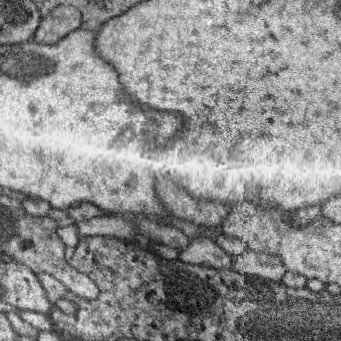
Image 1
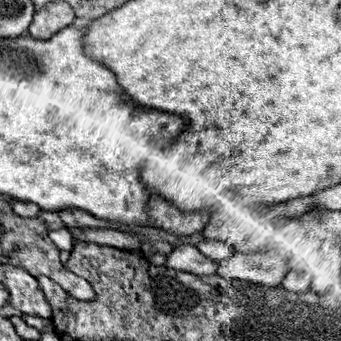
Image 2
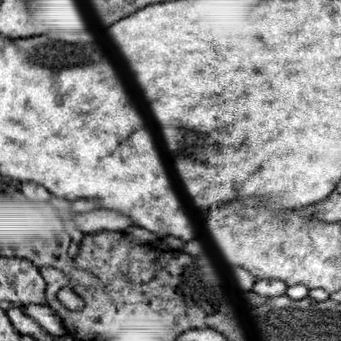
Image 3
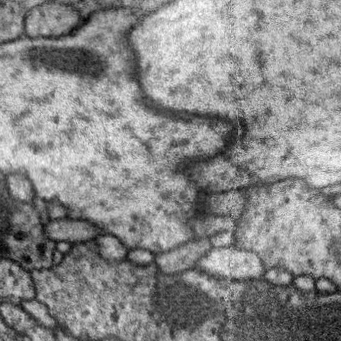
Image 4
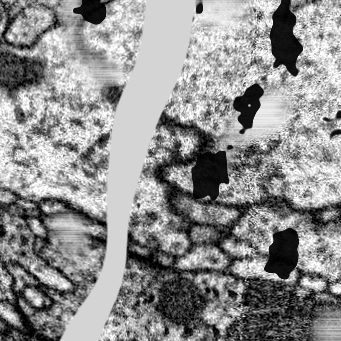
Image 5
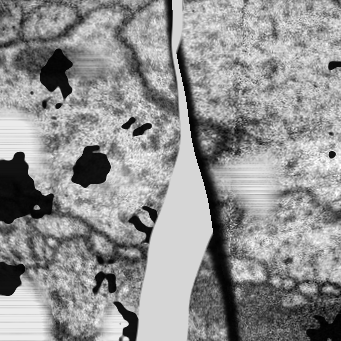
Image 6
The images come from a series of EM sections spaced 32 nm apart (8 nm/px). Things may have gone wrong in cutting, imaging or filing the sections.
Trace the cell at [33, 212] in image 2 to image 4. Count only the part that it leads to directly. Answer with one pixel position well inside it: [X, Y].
[20, 186]

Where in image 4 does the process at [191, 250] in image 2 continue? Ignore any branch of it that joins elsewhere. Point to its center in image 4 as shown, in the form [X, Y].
[169, 263]

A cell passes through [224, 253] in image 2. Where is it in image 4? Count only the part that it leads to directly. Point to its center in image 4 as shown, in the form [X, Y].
[224, 239]

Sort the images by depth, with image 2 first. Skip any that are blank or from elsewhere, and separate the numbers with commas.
2, 1, 5, 3, 6, 4

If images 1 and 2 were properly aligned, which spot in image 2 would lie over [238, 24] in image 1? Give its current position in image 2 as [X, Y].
[237, 18]

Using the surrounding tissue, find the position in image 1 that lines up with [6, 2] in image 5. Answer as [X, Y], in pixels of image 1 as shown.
[35, 1]

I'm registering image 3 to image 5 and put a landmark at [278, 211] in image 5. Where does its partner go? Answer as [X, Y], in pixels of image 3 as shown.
[242, 214]

